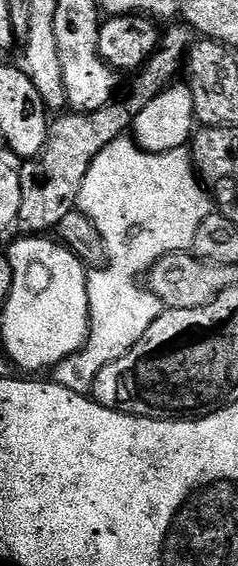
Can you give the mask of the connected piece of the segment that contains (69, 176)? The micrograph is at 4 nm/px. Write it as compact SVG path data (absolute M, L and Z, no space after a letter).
M177 23L168 30L162 32L161 42L157 45L157 50L151 54L148 61L136 70L133 81L133 94L129 97L129 105L122 99L114 99L109 104L99 107L99 111L91 111L90 113L74 113L66 112L64 115L58 116L49 127L49 141L45 145L38 157L30 157L24 162L25 166L20 166L21 190L23 191L23 199L19 203L19 215L17 216L17 225L20 232L25 235L45 235L50 231L56 230L59 223L63 223L63 219L67 219L67 215L71 215L78 208L77 200L81 194L83 187L83 179L87 179L87 171L91 167L91 163L95 163L95 159L99 155L99 151L103 151L103 147L107 147L112 141L124 138L130 132L133 119L139 115L139 111L143 107L147 107L147 103L151 103L151 99L155 99L160 93L164 93L169 88L173 77L182 72L185 55L188 53L195 40L193 29L184 23Z

